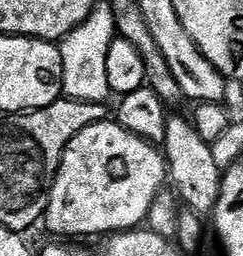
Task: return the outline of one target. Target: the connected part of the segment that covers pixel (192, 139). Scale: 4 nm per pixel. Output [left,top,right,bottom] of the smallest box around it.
[163,115,223,219]

